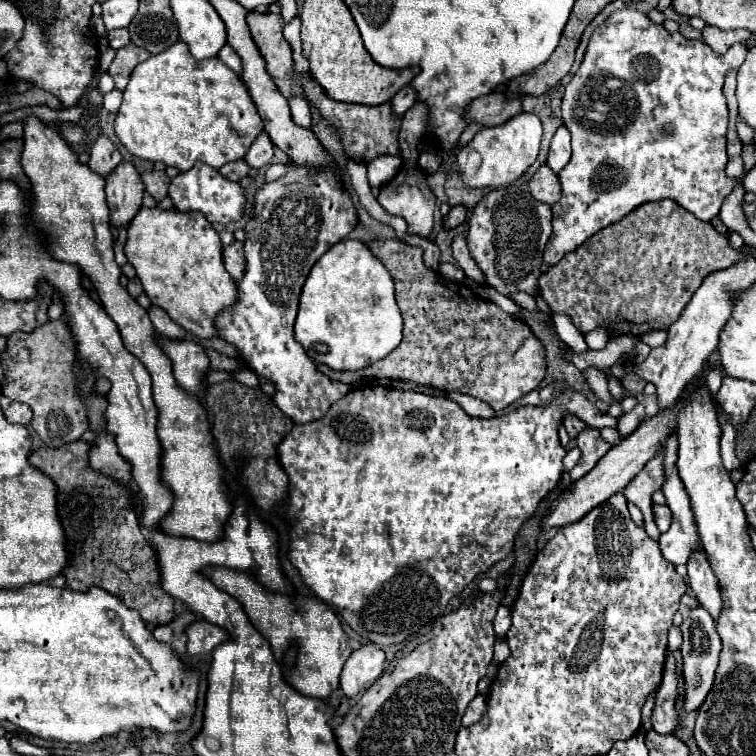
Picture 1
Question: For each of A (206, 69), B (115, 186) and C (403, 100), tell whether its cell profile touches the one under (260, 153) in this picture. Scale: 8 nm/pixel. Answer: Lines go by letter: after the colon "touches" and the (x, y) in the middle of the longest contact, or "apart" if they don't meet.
A: touches (251, 144)
B: apart
C: apart

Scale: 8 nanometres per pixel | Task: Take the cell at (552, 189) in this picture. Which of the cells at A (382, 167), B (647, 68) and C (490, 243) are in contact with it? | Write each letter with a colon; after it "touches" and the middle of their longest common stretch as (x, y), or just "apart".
A: apart
B: touches (560, 189)
C: touches (535, 197)

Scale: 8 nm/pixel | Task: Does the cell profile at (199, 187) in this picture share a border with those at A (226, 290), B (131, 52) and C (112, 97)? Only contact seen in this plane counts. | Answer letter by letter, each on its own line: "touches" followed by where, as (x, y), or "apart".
A: touches (197, 211)
B: apart
C: apart

